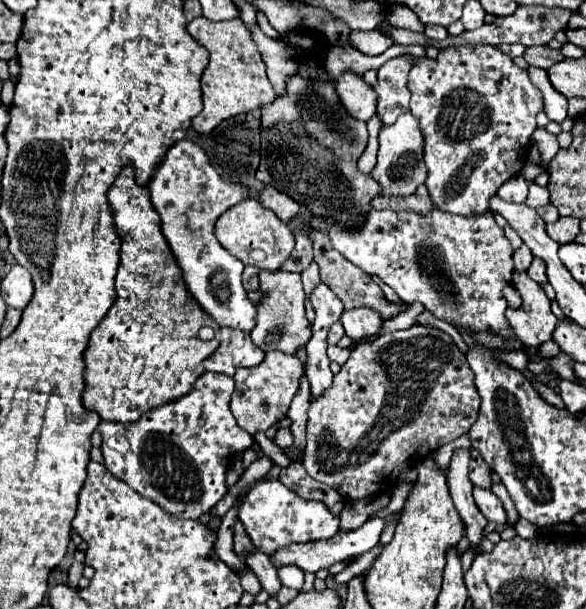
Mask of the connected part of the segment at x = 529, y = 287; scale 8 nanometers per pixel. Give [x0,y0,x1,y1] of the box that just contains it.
[506,272,558,348]

